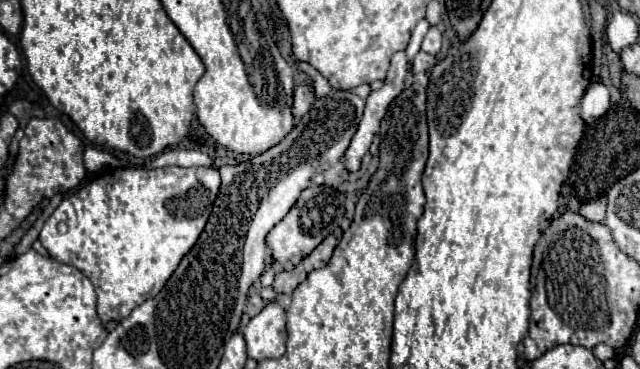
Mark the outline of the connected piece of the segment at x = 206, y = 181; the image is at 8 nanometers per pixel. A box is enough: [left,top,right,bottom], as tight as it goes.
[40,167,220,323]

